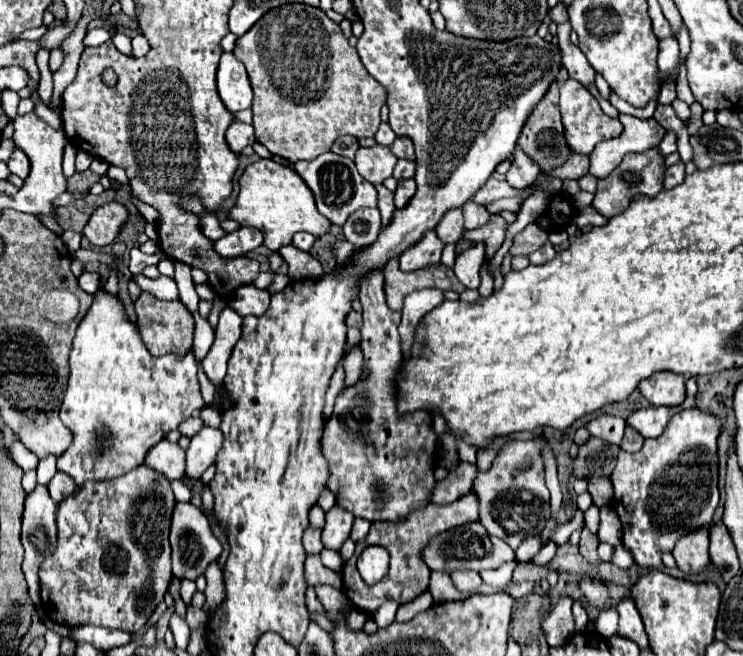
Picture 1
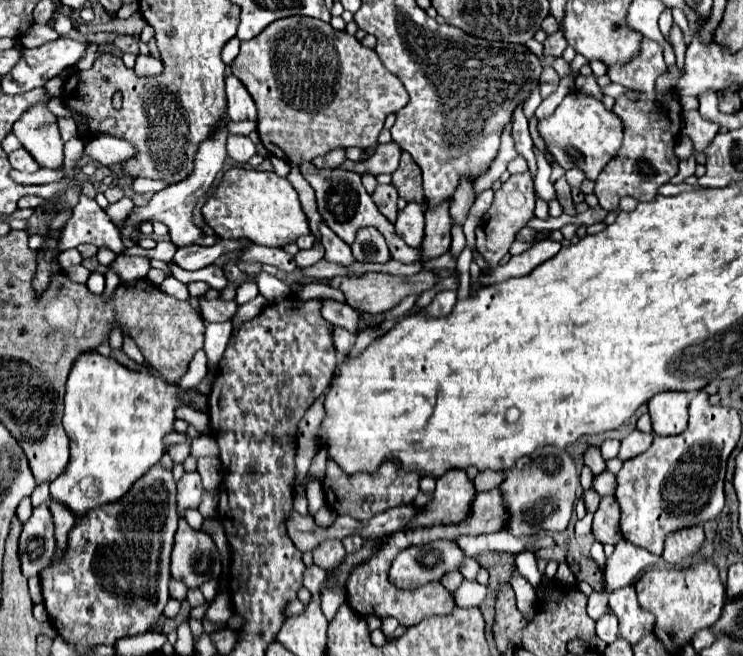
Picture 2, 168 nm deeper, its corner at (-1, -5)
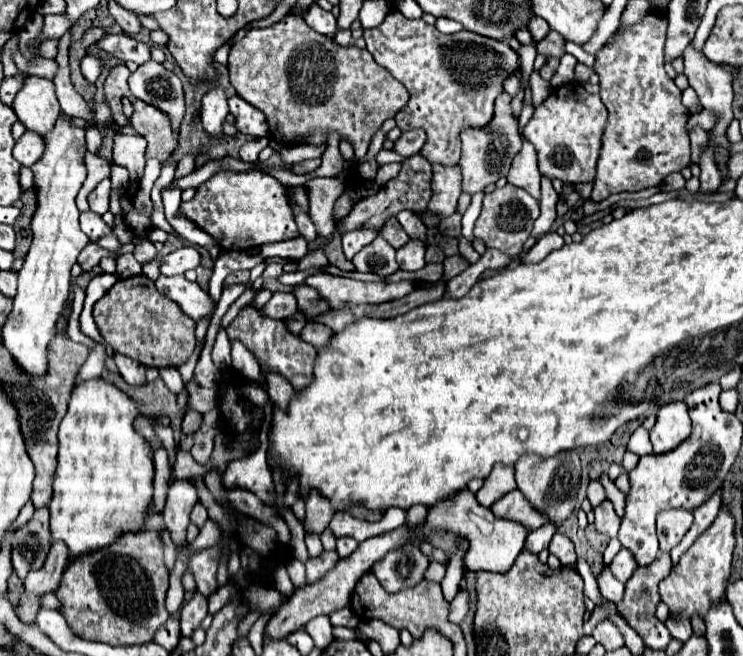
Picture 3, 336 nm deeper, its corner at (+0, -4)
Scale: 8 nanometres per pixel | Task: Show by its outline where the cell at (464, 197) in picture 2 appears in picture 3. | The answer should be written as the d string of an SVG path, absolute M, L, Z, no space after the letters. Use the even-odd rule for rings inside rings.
M507 92L501 94L501 98L497 98L497 114L493 116L493 122L485 130L463 130L461 132L461 142L463 142L463 154L461 154L461 162L459 162L461 176L463 176L461 190L467 192L469 196L483 192L487 184L493 184L501 176L507 176L511 160L521 148L517 120L511 114L509 100L511 100L511 96Z

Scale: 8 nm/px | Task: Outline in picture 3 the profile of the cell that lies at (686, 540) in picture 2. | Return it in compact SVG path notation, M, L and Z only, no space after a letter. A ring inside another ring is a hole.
M665 510L657 516L657 536L661 552L675 548L693 524L693 514L685 510Z

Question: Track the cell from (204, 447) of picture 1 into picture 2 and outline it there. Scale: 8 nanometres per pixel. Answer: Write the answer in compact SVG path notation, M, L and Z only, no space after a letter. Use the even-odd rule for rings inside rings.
M198 471L196 473L184 473L184 477L178 481L178 493L176 493L176 507L178 515L184 517L186 509L196 509L202 499L202 481Z

